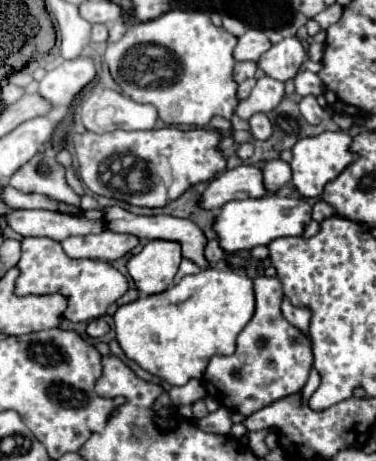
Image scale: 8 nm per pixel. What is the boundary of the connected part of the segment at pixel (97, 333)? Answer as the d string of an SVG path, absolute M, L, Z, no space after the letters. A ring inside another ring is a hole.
M97 319L97 321L93 321L89 327L87 327L87 335L89 337L103 337L103 335L107 335L109 333L109 323L105 321L105 319Z

